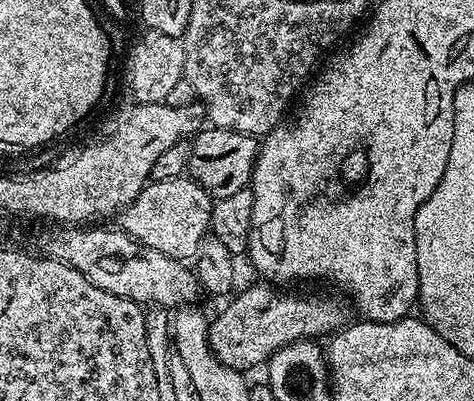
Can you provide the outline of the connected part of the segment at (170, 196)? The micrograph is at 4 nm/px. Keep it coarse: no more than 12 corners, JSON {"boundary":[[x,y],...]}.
{"boundary":[[188,176],[150,181],[119,226],[155,252],[189,260],[213,203]]}

